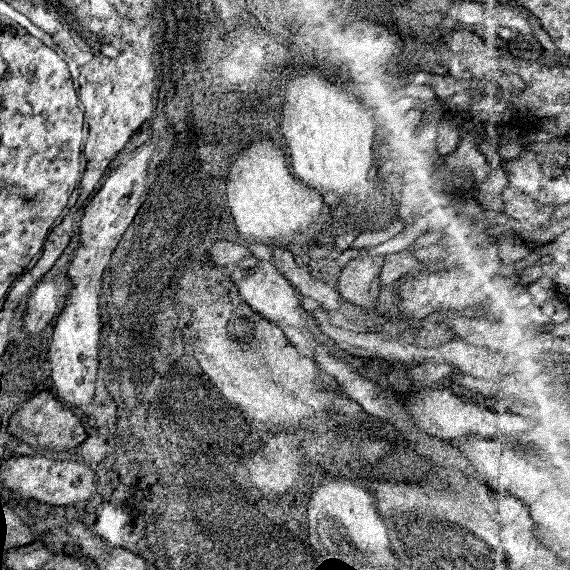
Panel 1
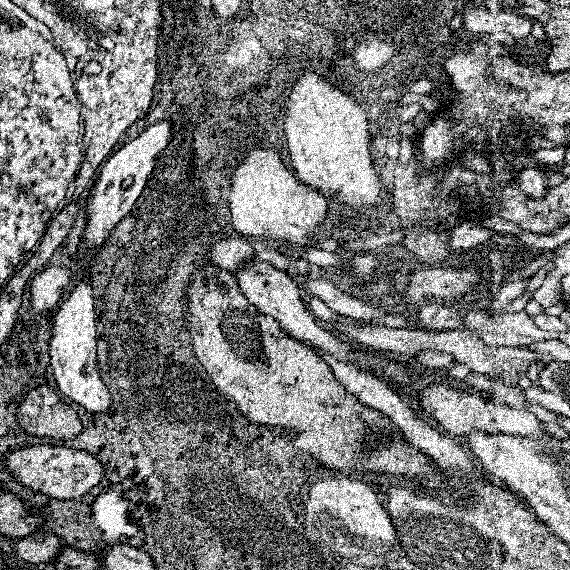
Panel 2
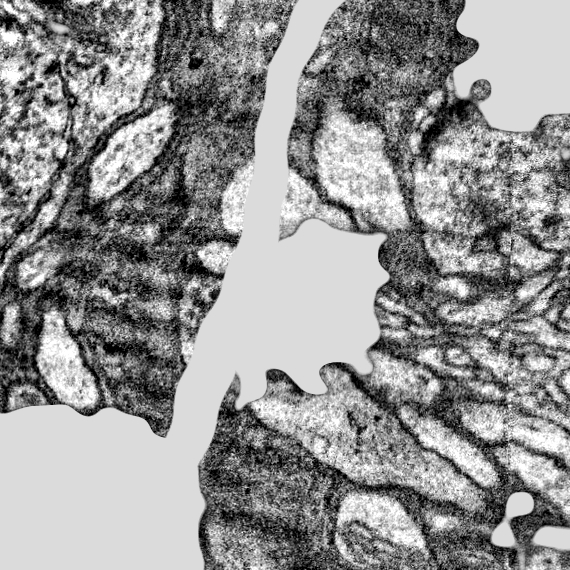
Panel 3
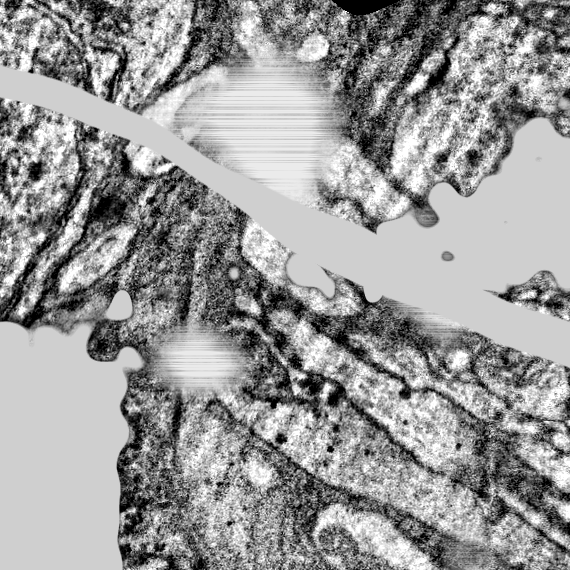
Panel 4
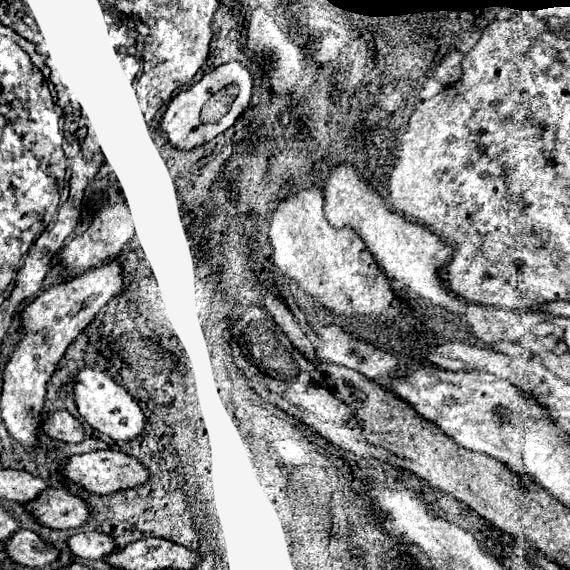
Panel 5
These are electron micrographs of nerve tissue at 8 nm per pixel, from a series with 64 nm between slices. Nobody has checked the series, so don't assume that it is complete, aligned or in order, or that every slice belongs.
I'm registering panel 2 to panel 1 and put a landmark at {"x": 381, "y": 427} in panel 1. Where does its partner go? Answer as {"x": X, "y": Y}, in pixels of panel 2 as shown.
{"x": 377, "y": 419}

